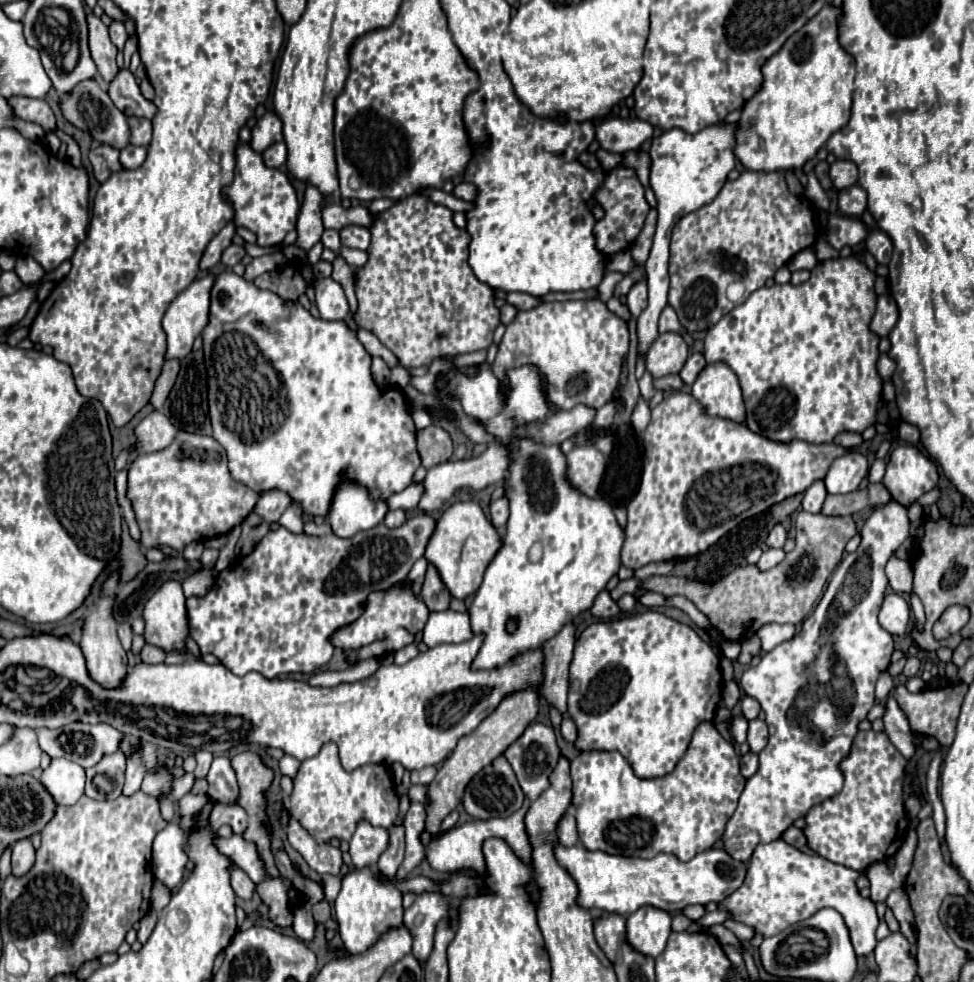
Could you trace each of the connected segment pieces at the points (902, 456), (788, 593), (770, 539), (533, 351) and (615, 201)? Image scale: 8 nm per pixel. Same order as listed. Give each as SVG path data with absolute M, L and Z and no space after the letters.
M899 446L891 452L883 478L891 498L903 506L911 506L919 496L933 490L939 482L935 462L915 446Z
M801 510L795 520L797 530L797 546L785 556L781 564L767 572L759 572L755 566L739 566L721 582L715 582L713 586L701 586L699 582L693 582L693 578L677 578L677 576L651 576L645 582L639 582L635 578L621 580L613 590L611 598L619 600L623 594L633 594L641 584L651 590L659 592L663 596L683 594L687 596L703 614L709 616L713 626L719 626L721 634L727 640L745 640L751 634L755 634L763 624L777 622L777 624L799 624L813 608L817 598L823 594L823 588L827 584L827 578L835 570L835 566L841 562L845 544L857 534L855 522L851 516L825 516L825 514L809 514Z
M777 524L777 526L769 532L769 536L767 536L767 546L769 546L769 548L783 548L785 540L787 540L787 532L785 532L785 528L783 528L781 524Z
M599 298L543 302L533 310L519 312L517 318L507 326L491 368L505 386L507 370L533 364L539 368L545 380L547 402L557 410L571 410L577 404L601 408L615 396L627 352L627 322L609 312Z
M617 166L611 172L605 174L603 184L595 190L593 198L601 204L601 208L605 210L605 216L601 220L595 222L593 234L595 234L595 246L599 252L603 252L605 256L613 256L621 250L631 248L631 244L635 242L635 238L639 236L645 216L649 212L649 204L645 200L645 192L641 182L637 180L635 170L631 168L623 168Z

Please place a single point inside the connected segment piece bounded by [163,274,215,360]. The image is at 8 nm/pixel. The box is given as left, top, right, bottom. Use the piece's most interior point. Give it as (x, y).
(188, 314)

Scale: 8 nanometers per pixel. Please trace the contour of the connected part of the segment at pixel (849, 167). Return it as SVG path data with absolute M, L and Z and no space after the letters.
M837 160L835 164L831 164L829 175L833 180L833 186L837 190L843 190L857 182L857 166L849 160Z

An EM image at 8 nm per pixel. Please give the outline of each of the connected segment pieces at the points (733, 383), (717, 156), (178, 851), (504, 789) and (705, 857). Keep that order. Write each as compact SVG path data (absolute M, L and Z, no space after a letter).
M723 362L707 364L693 384L693 396L709 416L745 422L745 406L737 376Z
M735 124L707 126L705 130L701 130L697 134L687 134L683 130L673 128L669 132L663 132L651 144L651 150L649 150L651 160L653 160L653 164L651 164L651 188L657 196L659 222L657 222L657 232L653 238L651 254L649 254L647 264L645 264L647 286L649 286L649 306L637 318L639 354L645 354L647 348L653 344L653 340L659 336L657 320L659 320L661 310L667 306L669 234L681 216L701 208L703 204L709 204L719 194L723 182L727 180L727 174L735 168L733 134L735 134Z
M169 822L153 842L153 874L165 882L165 886L175 888L187 864L185 854L185 834L177 822Z
M499 756L471 778L463 794L463 808L473 818L507 818L523 806L523 800L525 796L521 794L521 786L513 774L511 764L505 756Z
M559 842L553 846L553 850L559 866L563 866L577 882L577 904L581 908L611 914L615 912L621 916L633 914L641 906L655 906L665 912L675 912L689 904L721 902L741 886L747 870L745 864L729 858L723 848L705 850L693 856L689 862L681 862L679 858L673 858L673 854L657 854L649 860L613 856L601 850L591 852L581 844L567 848Z

